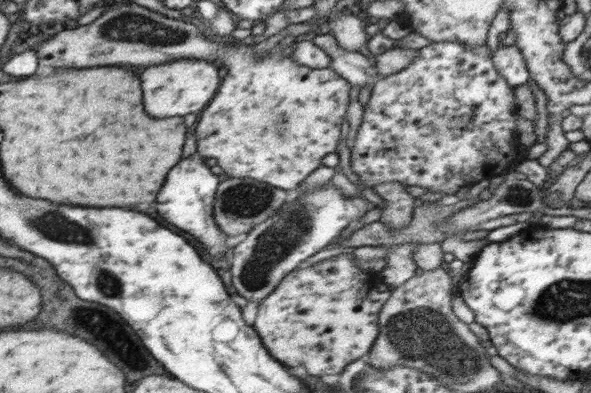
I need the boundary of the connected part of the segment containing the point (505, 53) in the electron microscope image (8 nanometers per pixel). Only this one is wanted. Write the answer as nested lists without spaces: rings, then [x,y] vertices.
[[[515,44],[498,45],[496,51],[491,55],[491,60],[496,71],[505,77],[512,87],[527,84],[528,78],[531,77],[521,49]]]

